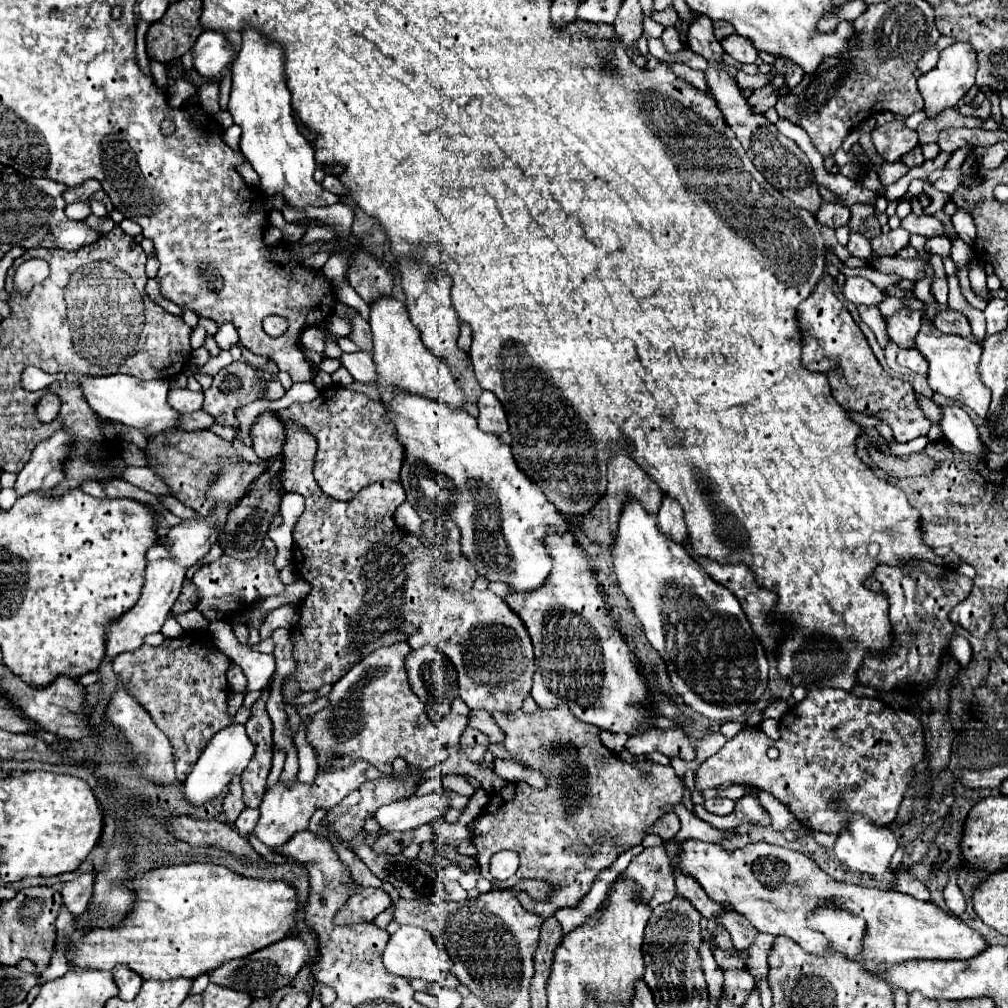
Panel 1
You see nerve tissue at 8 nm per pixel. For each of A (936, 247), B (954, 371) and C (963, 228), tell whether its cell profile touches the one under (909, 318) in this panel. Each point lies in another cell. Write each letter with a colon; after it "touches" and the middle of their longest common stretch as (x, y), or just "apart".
A: apart
B: touches (917, 333)
C: apart

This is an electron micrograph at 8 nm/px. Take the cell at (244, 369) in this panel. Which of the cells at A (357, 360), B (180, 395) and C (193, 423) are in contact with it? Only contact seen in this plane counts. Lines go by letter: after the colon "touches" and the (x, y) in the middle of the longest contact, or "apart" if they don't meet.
A: apart
B: touches (202, 400)
C: touches (210, 415)

